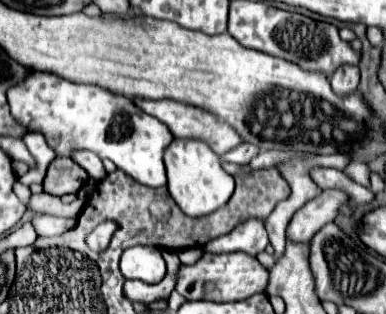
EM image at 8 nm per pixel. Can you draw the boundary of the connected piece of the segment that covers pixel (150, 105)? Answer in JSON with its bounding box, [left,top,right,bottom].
[132,97,242,155]

